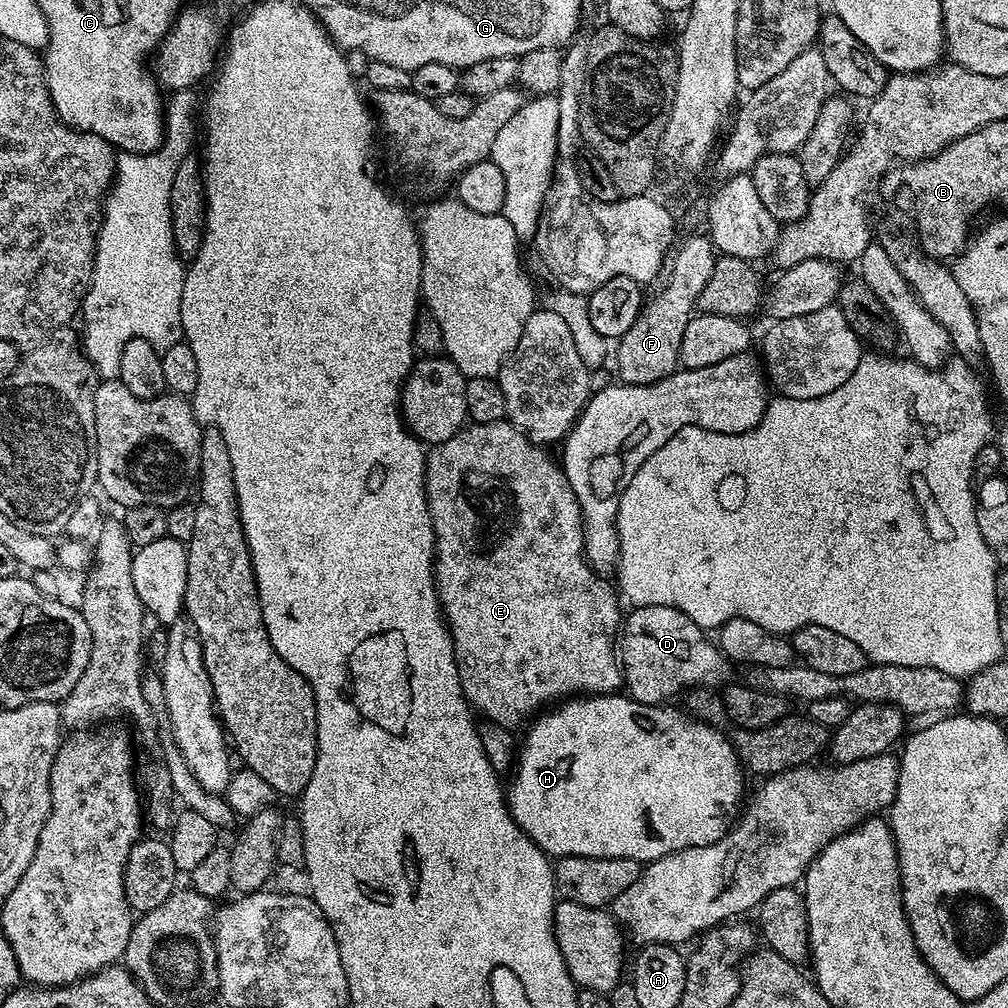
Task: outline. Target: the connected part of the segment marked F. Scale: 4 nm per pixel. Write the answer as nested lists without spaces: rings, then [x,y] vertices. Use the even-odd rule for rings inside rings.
[[[692,234],[687,239],[688,241],[681,248],[677,247],[675,249],[675,267],[671,271],[669,282],[666,283],[664,288],[655,293],[657,296],[653,300],[651,297],[643,305],[640,317],[634,322],[634,326],[630,326],[630,330],[626,330],[626,334],[620,337],[615,345],[614,360],[616,356],[616,372],[620,375],[617,376],[619,383],[653,384],[662,378],[666,378],[671,372],[677,371],[680,364],[680,347],[682,346],[684,331],[697,311],[696,300],[702,294],[706,282],[710,282],[718,259],[718,252],[707,235]]]

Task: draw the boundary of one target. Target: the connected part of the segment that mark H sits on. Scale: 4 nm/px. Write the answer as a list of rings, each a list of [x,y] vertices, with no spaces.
[[[627,694],[582,695],[569,698],[559,706],[537,715],[527,725],[528,733],[524,736],[524,745],[522,743],[519,745],[518,759],[510,776],[512,785],[507,785],[506,788],[506,799],[514,822],[542,849],[545,856],[549,858],[601,856],[651,862],[666,854],[674,854],[678,850],[686,850],[694,846],[710,846],[722,839],[729,828],[736,823],[746,800],[746,795],[744,796],[746,769],[740,762],[739,754],[736,753],[735,743],[729,737],[727,740],[720,733],[719,727],[705,724],[704,721],[693,718],[687,711],[679,712],[676,708],[668,707],[672,706],[643,704]]]

